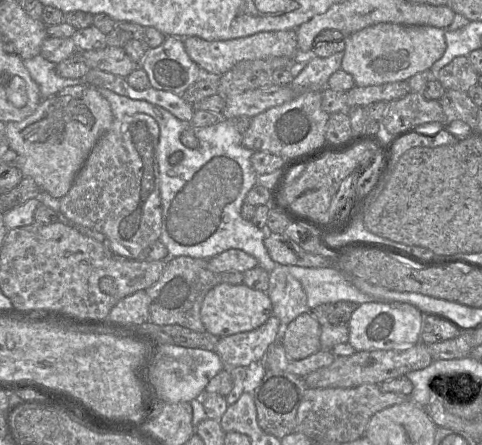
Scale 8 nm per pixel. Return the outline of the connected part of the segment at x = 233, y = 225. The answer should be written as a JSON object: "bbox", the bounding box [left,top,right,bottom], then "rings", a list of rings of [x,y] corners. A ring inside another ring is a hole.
{"bbox":[96,88,277,274],"rings":[[[104,88],[96,89],[109,102],[115,119],[143,113],[153,117],[159,125],[160,240],[169,255],[211,259],[223,251],[240,249],[252,255],[258,265],[270,274],[277,263],[271,259],[264,245],[267,231],[241,217],[244,198],[256,184],[258,175],[251,164],[253,152],[242,145],[243,135],[235,129],[233,122],[221,119],[214,125],[194,128],[199,147],[190,149],[180,140],[182,131],[190,127],[190,123],[180,121],[169,111],[147,101],[133,100]],[[177,151],[183,153],[182,161],[171,165],[169,157]]]}

